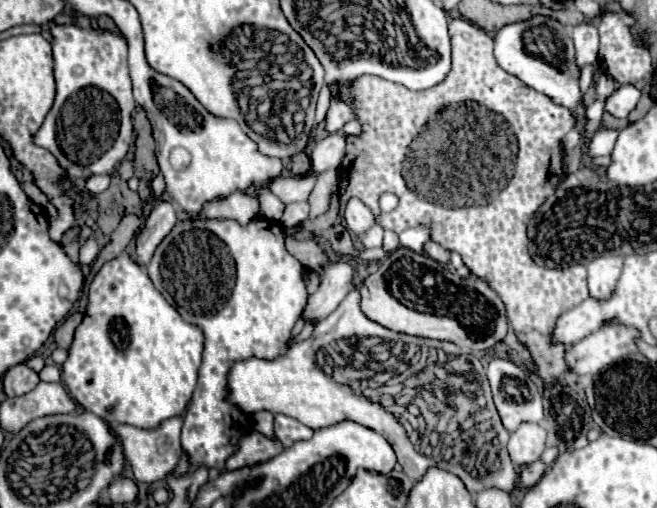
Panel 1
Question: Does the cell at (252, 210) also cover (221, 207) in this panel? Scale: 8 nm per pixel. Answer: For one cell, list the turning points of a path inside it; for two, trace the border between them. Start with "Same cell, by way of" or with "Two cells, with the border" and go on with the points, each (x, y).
Same cell, by way of (237, 210)

